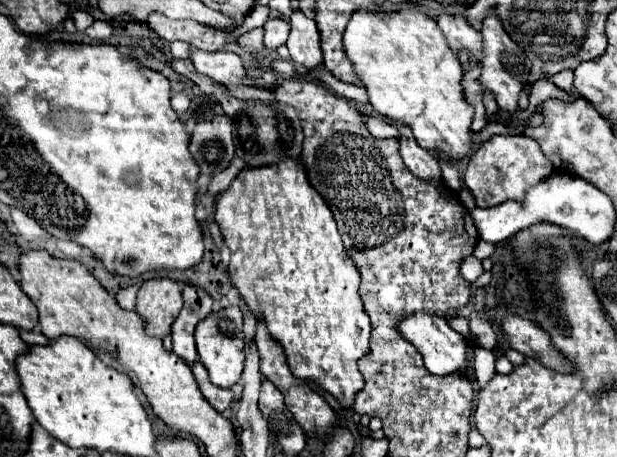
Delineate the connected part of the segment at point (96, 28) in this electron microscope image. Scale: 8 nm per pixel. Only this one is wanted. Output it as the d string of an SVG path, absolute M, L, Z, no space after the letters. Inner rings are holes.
M95 20L95 22L85 30L85 34L87 34L89 38L99 38L99 40L107 40L107 38L111 36L111 32L113 32L111 24L109 24L109 22L103 22L103 20Z

